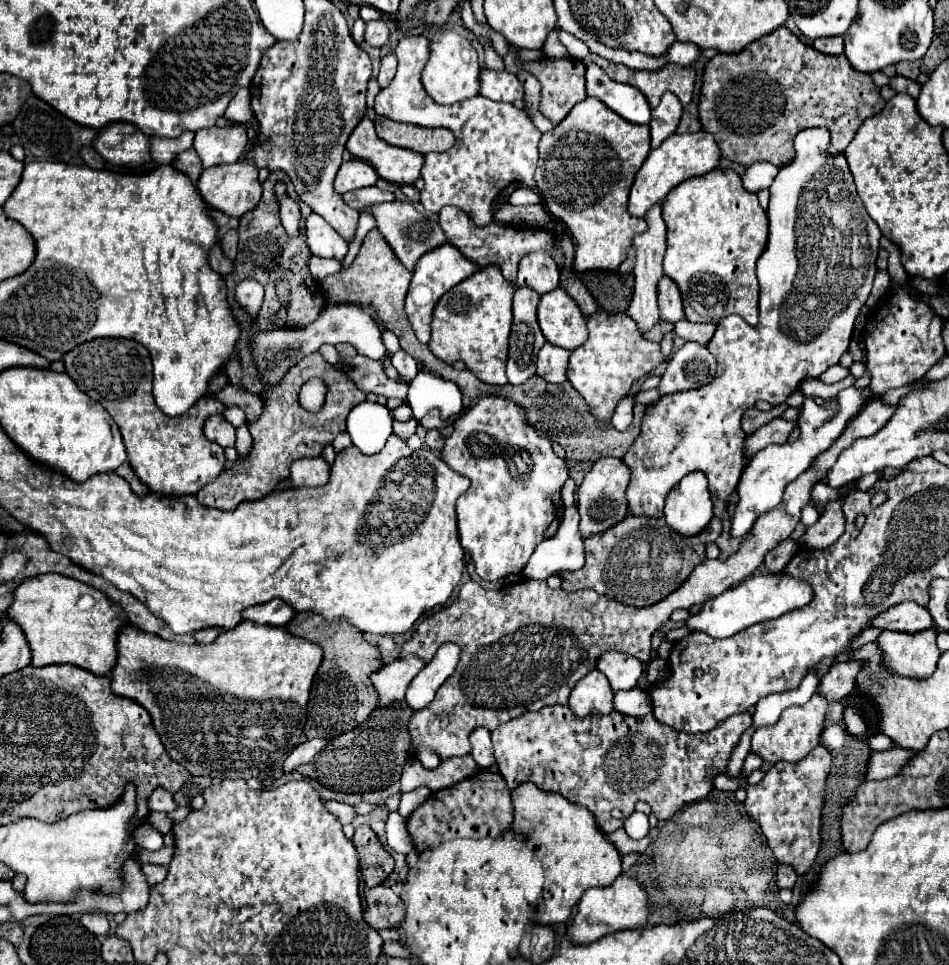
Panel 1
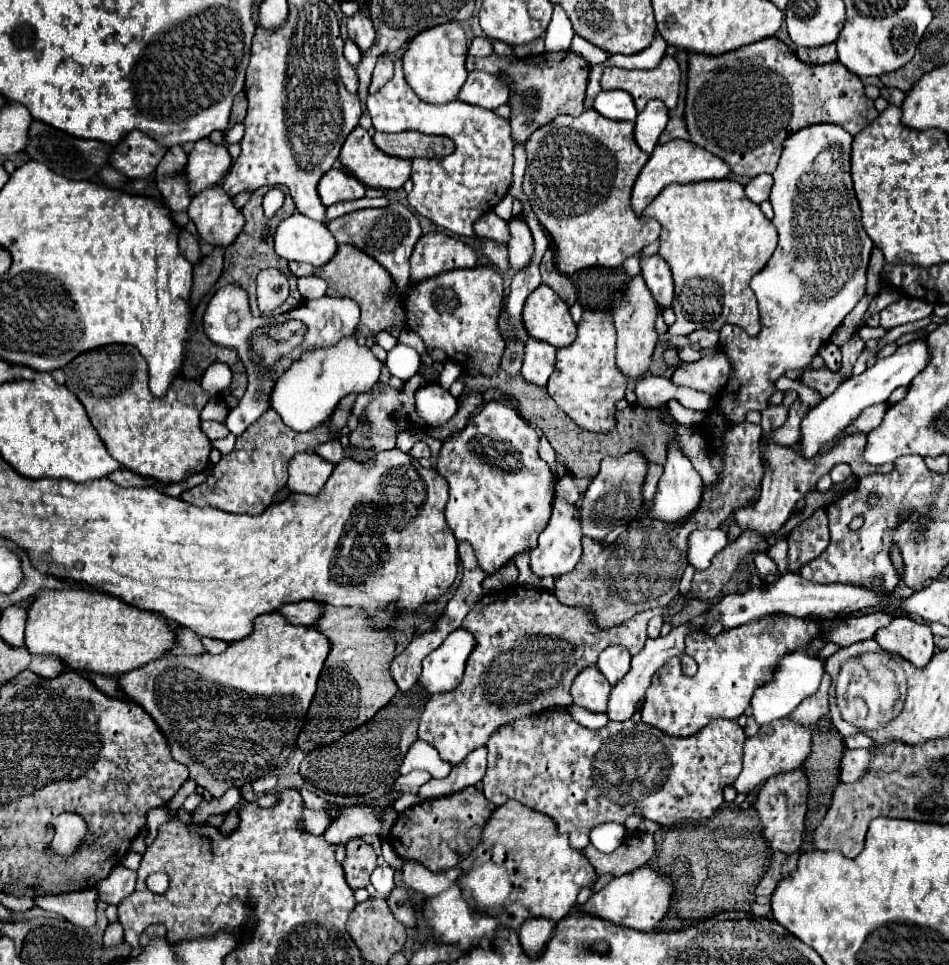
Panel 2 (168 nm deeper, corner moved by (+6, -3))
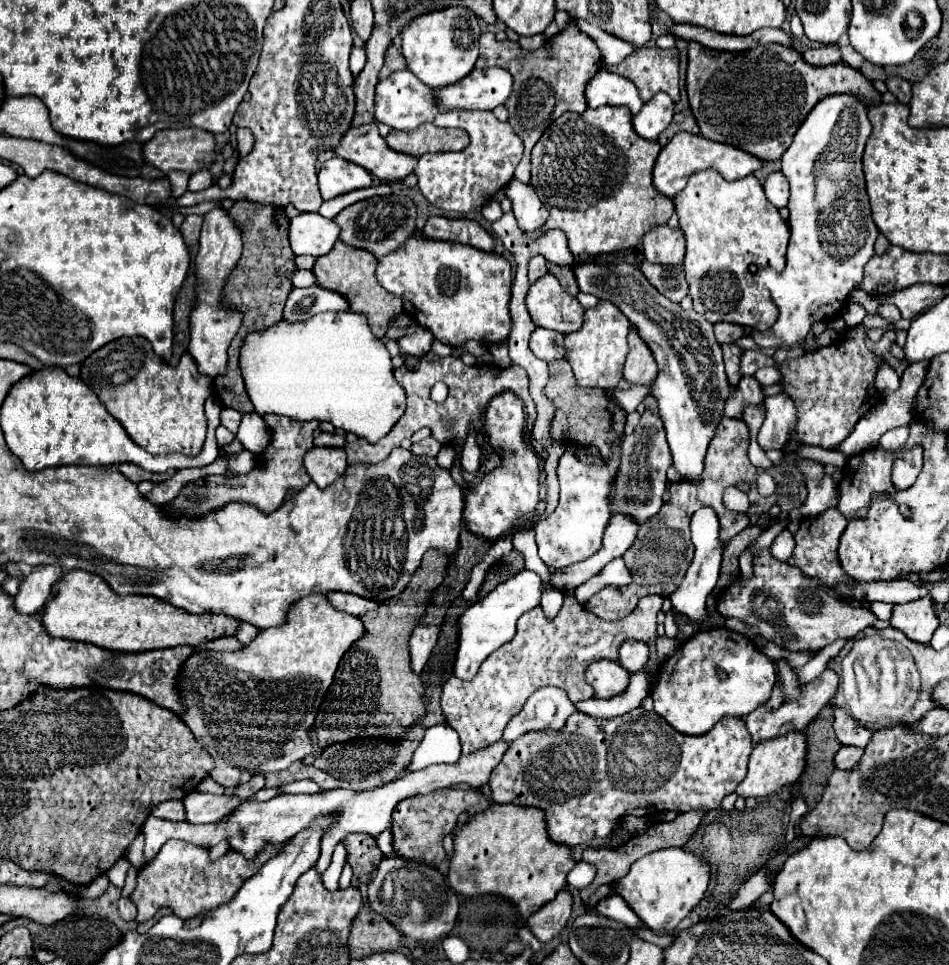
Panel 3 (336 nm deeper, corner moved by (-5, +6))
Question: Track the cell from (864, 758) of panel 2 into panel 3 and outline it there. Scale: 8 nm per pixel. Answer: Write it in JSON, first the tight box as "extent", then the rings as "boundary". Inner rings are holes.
{"extent":[834,747,864,769],"boundary":[[[840,747],[834,757],[836,769],[852,769],[852,765],[856,765],[860,761],[862,753],[864,751],[860,747]]]}

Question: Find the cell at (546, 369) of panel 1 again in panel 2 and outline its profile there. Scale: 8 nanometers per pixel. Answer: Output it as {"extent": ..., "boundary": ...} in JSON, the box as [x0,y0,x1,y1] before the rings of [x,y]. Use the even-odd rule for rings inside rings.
{"extent":[521,340,555,386],"boundary":[[[527,340],[525,348],[525,360],[521,374],[527,382],[533,382],[535,386],[545,386],[553,368],[555,368],[555,348],[541,340]]]}

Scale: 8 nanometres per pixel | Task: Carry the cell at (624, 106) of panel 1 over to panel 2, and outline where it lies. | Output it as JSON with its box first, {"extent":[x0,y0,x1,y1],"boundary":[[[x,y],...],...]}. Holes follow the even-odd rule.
{"extent":[593,90,637,120],"boundary":[[[623,90],[599,92],[593,102],[593,108],[611,120],[635,120],[637,118],[633,98],[629,98],[629,94],[625,94]]]}

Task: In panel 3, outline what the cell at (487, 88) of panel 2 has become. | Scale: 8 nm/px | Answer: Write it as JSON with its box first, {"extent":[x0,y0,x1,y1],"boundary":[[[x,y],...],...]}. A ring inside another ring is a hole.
{"extent":[434,67,512,111],"boundary":[[[488,67],[488,69],[474,69],[464,81],[458,81],[456,85],[446,85],[444,89],[434,89],[438,93],[438,105],[440,109],[482,109],[482,111],[492,111],[494,107],[502,105],[512,91],[512,75],[506,69],[500,67]]]}

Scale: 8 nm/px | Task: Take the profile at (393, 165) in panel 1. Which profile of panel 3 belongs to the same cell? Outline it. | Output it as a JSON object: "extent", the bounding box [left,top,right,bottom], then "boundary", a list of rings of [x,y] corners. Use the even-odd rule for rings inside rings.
{"extent":[336,123,418,183],"boundary":[[[376,123],[348,129],[348,133],[344,133],[344,141],[336,147],[336,155],[364,167],[370,175],[386,183],[402,181],[414,171],[418,161],[404,153],[392,151],[384,137],[380,137]]]}

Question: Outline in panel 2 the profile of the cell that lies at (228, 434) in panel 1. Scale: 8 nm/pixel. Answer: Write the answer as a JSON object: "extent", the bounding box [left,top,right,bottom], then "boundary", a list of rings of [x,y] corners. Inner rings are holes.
{"extent":[201,422,229,440],"boundary":[[[201,422],[201,430],[209,440],[221,440],[229,434],[227,426],[221,422]]]}

